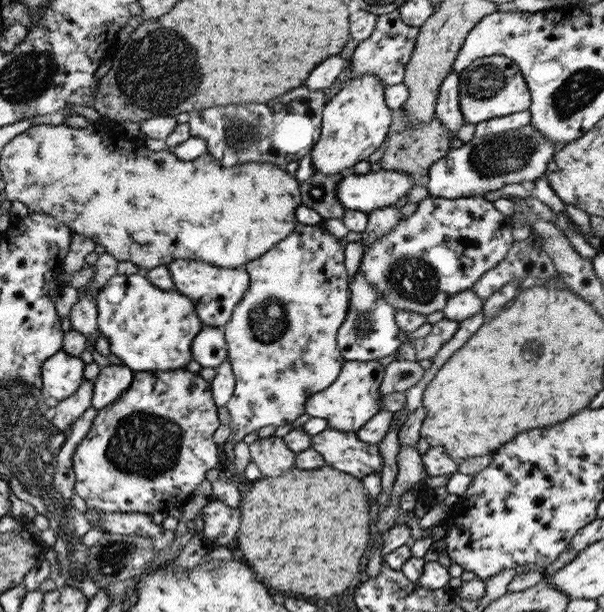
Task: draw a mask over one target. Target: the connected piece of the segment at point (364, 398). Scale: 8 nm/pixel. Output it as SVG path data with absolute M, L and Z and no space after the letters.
M348 361L342 365L336 381L324 391L316 393L306 402L306 413L325 419L328 428L344 432L358 432L374 415L381 411L380 383L386 366L372 361Z

